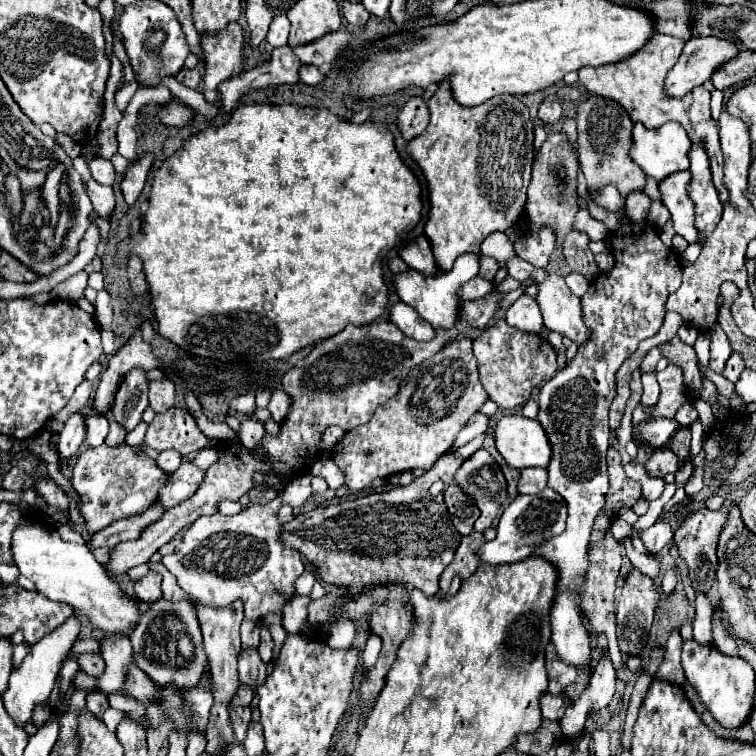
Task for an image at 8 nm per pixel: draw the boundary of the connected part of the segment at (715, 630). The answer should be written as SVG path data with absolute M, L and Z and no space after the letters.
M714 614L712 618L712 642L714 646L724 652L724 654L730 654L734 656L738 652L738 646L736 646L736 640L730 636L728 628L724 626L724 622L720 620L720 614Z

